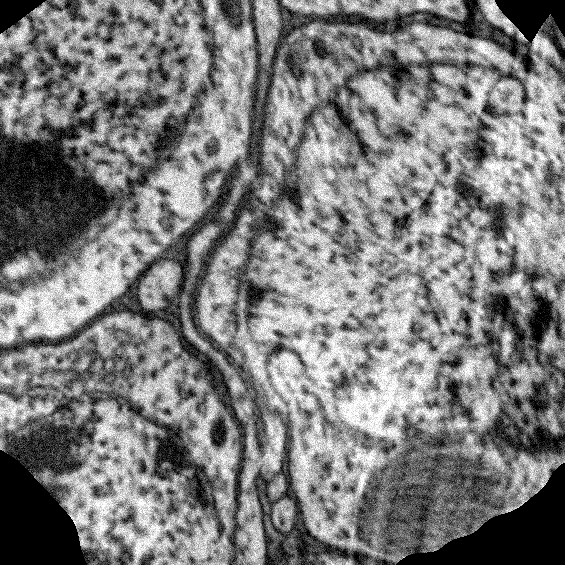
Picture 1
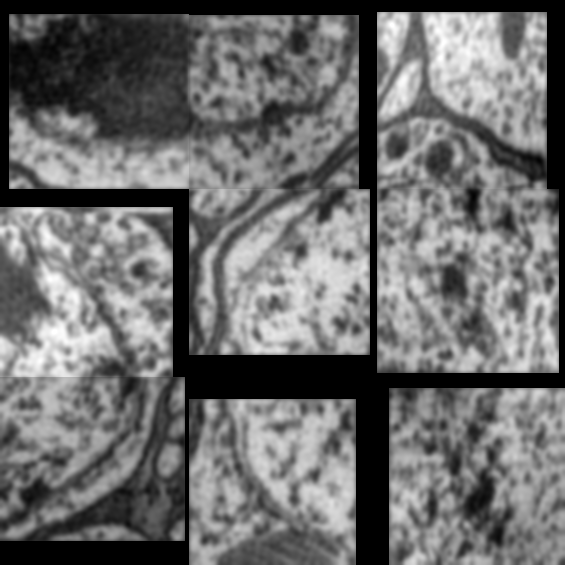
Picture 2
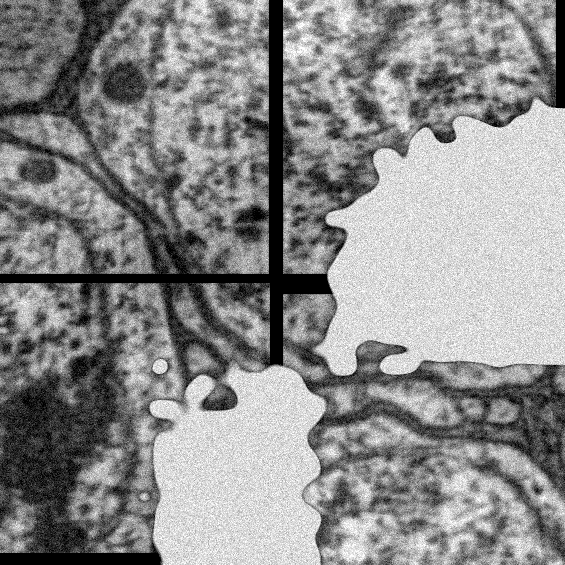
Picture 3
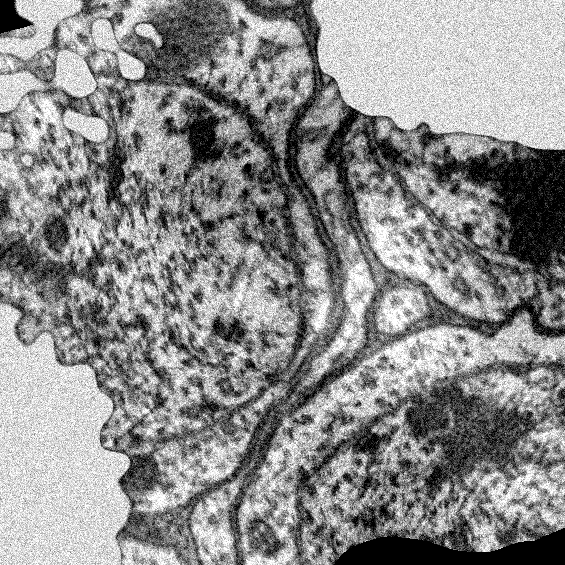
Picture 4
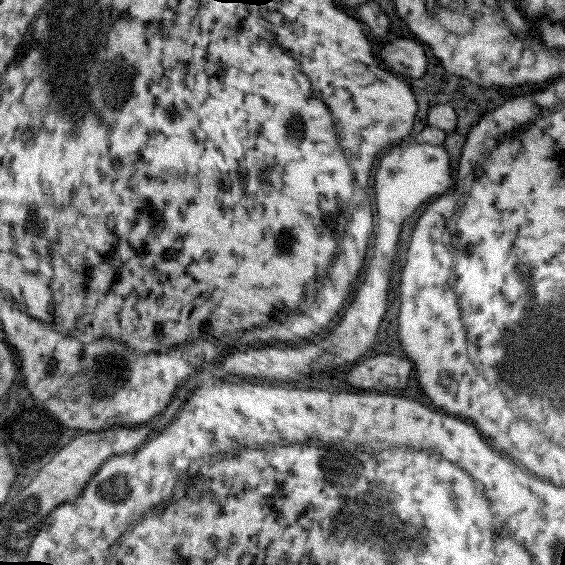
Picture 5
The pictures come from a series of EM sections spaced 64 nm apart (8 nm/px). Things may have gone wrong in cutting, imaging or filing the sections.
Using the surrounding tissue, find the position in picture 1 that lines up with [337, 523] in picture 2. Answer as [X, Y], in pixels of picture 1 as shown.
[445, 418]

